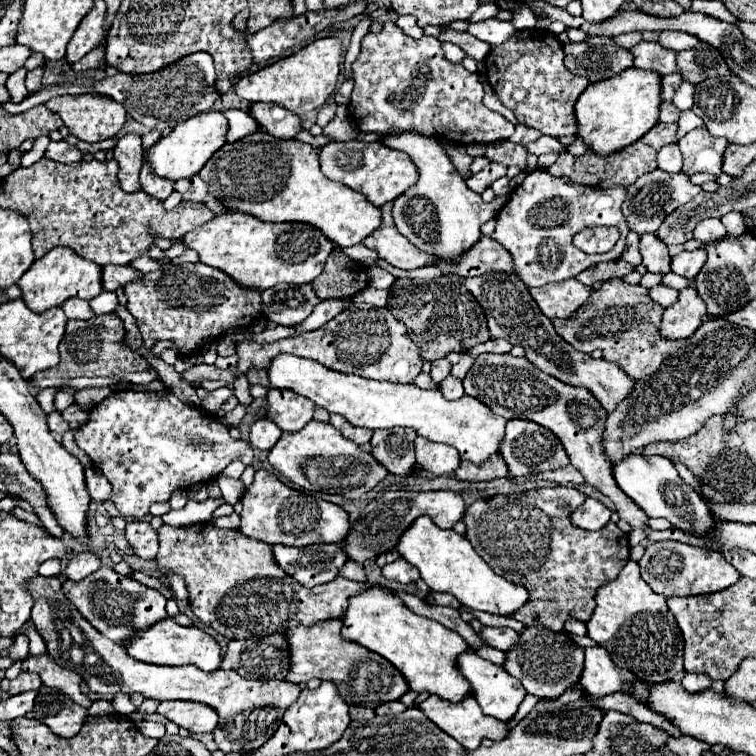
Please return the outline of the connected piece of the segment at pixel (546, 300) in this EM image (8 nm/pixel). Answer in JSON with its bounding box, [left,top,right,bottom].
[529,279,591,319]

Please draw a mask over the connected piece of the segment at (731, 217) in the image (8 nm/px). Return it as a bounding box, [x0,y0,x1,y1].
[721,211,747,235]

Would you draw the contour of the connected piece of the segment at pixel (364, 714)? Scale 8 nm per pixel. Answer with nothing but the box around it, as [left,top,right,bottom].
[349,705,375,721]

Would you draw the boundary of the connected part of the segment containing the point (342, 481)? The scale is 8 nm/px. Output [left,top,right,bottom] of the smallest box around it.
[269,421,387,499]

